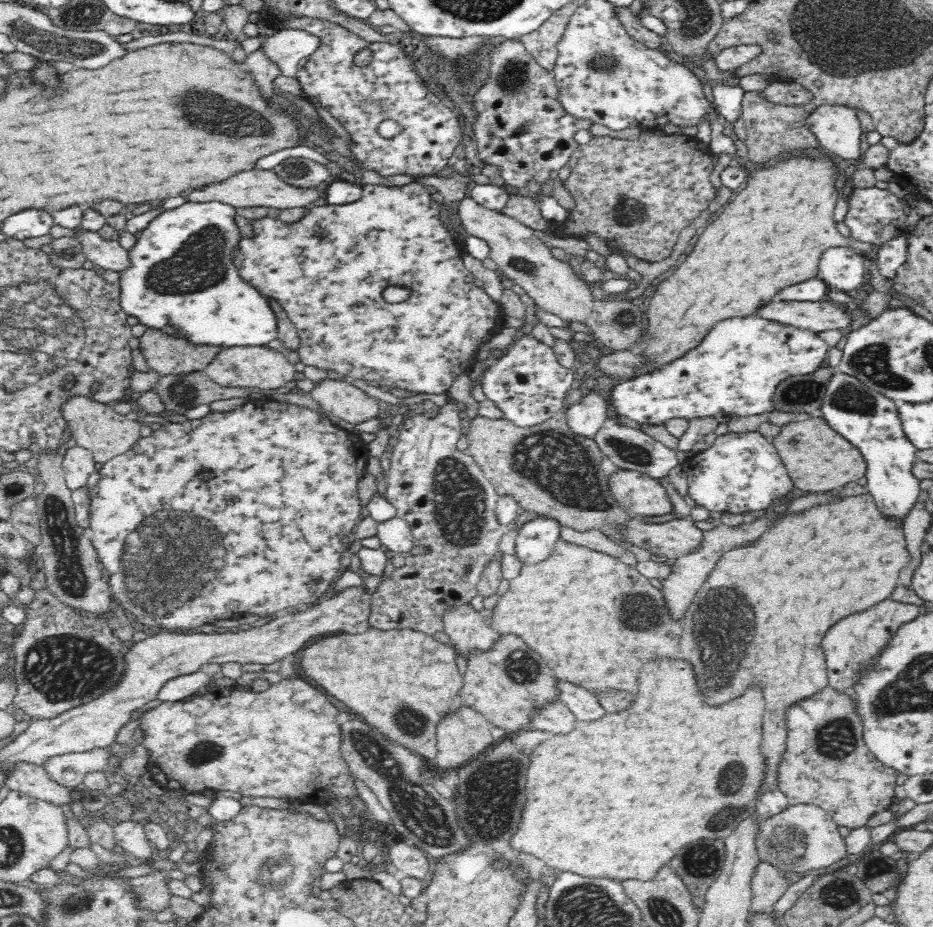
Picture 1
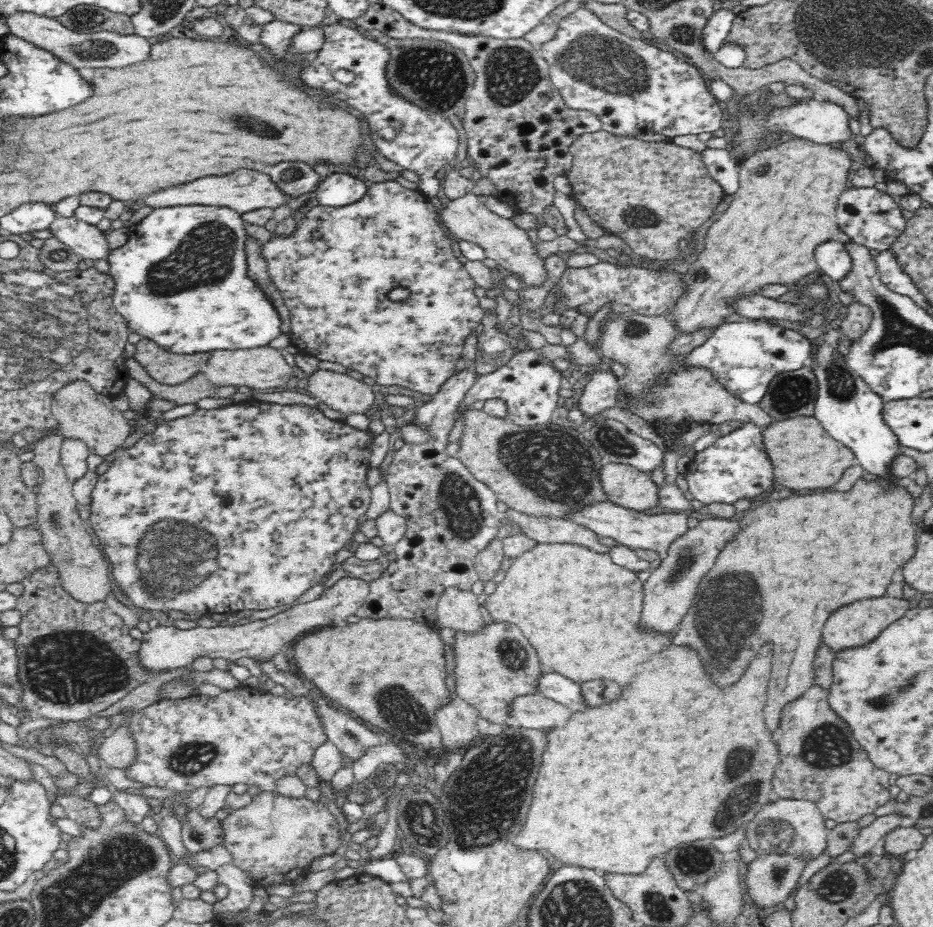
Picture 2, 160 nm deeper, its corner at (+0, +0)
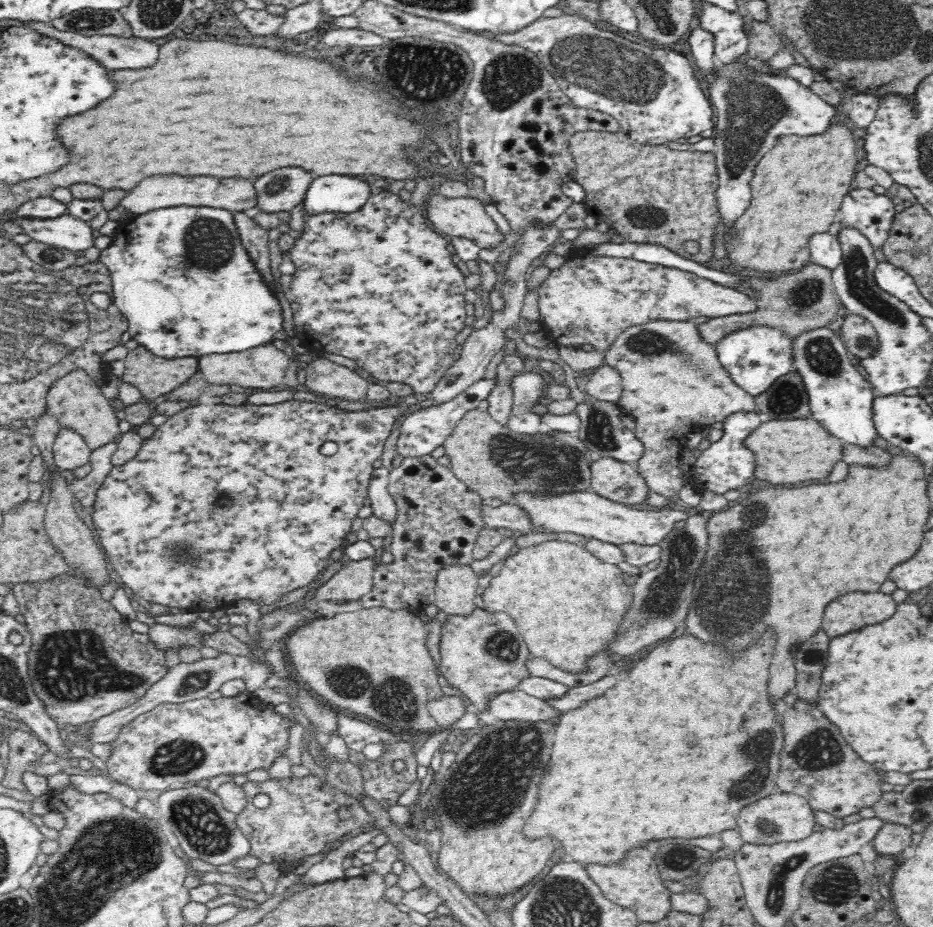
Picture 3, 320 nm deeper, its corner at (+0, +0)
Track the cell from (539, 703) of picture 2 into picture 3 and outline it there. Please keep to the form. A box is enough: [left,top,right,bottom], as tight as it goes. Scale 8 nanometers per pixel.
[488,690,562,722]

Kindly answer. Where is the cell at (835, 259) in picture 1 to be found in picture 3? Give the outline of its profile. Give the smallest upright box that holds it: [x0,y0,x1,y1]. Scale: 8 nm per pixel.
[809,232,843,271]

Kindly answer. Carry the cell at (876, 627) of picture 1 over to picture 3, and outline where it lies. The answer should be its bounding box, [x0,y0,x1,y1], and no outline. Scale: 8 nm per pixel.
[822,592,899,638]

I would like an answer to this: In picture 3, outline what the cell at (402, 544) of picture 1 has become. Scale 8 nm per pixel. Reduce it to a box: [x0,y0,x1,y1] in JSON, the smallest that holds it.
[368,466,398,526]

